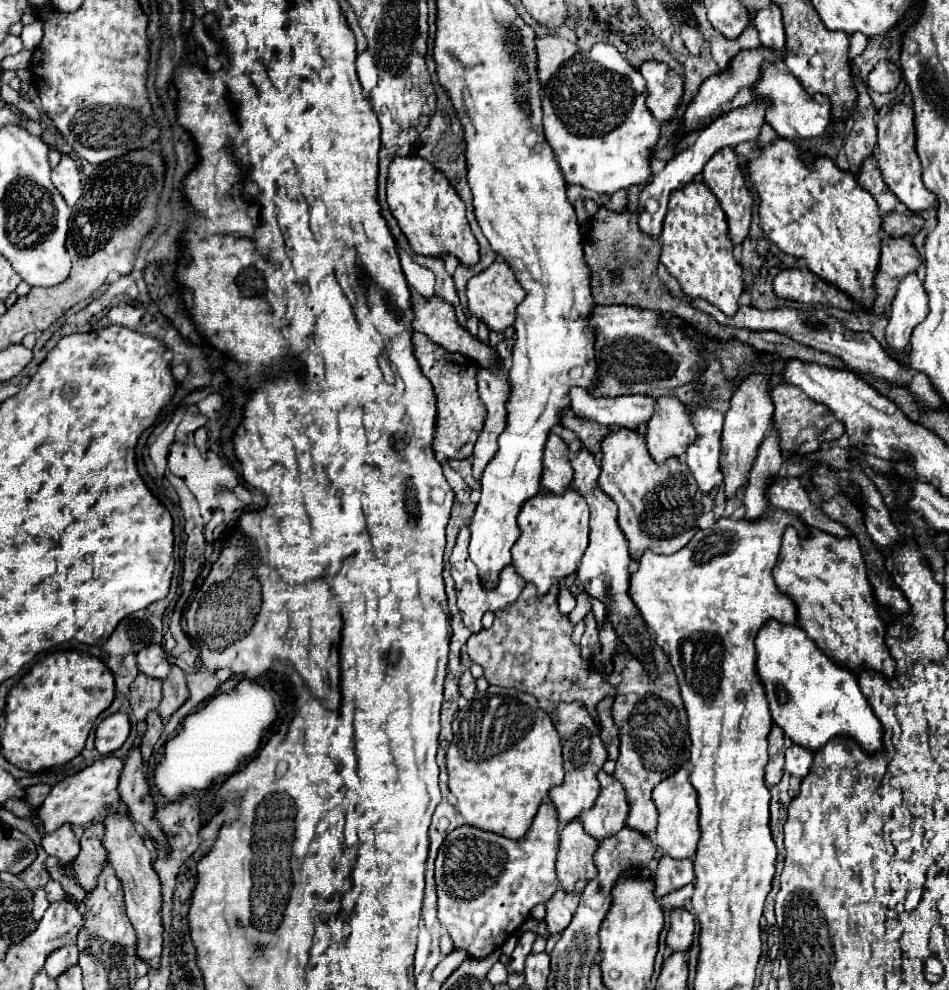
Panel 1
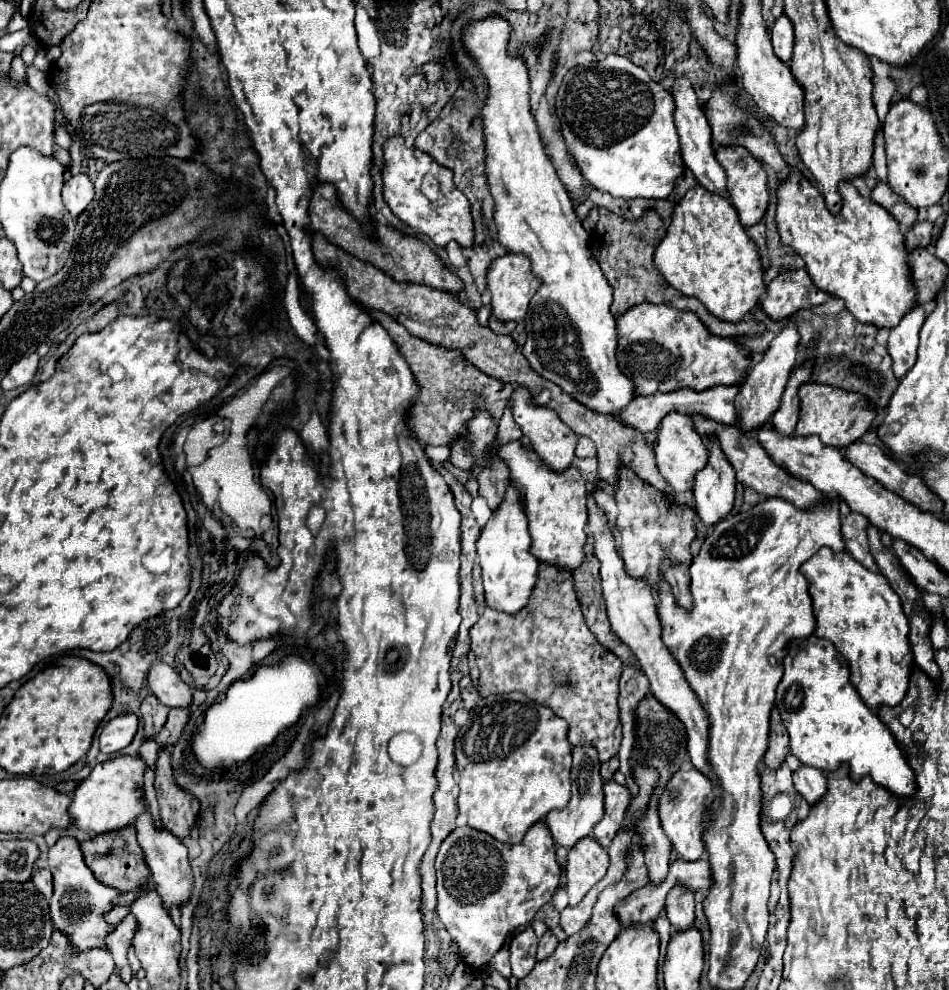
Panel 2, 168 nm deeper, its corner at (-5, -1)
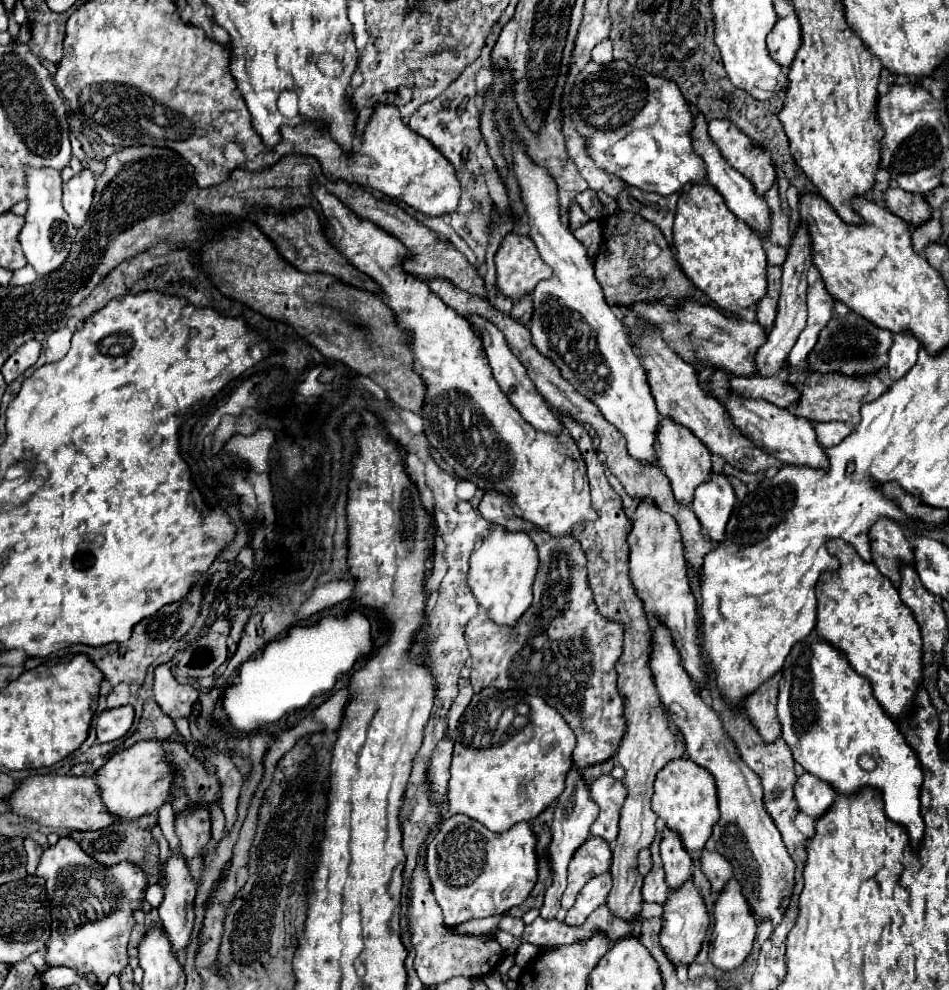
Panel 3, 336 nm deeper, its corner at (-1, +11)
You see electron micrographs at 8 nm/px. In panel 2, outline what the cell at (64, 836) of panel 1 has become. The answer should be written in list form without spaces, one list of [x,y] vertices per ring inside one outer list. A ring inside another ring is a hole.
[[[60,837],[54,847],[50,847],[48,853],[48,869],[54,875],[54,895],[50,899],[50,913],[54,919],[54,927],[66,933],[74,945],[74,949],[90,949],[90,947],[106,947],[104,937],[114,929],[104,919],[102,913],[106,913],[112,907],[112,901],[120,895],[120,891],[110,889],[96,881],[92,871],[86,867],[80,845],[74,837]]]

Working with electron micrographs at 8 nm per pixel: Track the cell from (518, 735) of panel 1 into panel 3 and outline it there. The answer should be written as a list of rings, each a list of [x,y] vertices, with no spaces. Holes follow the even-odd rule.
[[[500,689],[476,693],[456,729],[448,789],[450,813],[468,815],[494,833],[504,833],[516,823],[536,819],[564,791],[564,779],[572,767],[574,747],[576,739],[566,721],[540,697]]]

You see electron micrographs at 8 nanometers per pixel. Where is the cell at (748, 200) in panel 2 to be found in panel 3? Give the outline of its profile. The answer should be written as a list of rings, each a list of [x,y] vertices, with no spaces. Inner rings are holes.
[[[724,119],[710,121],[708,135],[718,145],[724,159],[754,183],[756,193],[764,195],[772,187],[776,173],[768,149],[756,145],[742,129]]]

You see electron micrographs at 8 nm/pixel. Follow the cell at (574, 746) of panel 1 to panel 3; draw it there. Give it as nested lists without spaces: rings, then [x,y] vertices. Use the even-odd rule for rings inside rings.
[[[570,769],[566,777],[566,789],[558,797],[558,805],[554,811],[554,821],[552,821],[552,841],[548,845],[548,859],[550,859],[550,871],[552,871],[552,885],[546,889],[544,895],[544,905],[540,909],[540,915],[544,919],[554,919],[556,911],[560,909],[560,897],[566,889],[566,867],[570,859],[574,857],[576,849],[584,845],[584,841],[590,837],[590,825],[598,817],[598,805],[592,805],[592,799],[588,795],[588,785],[582,779],[582,771]]]

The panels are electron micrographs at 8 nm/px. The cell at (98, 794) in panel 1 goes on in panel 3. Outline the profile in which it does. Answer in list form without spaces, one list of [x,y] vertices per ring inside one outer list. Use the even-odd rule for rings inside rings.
[[[140,741],[130,749],[116,753],[104,767],[98,769],[96,779],[102,789],[104,805],[120,819],[134,821],[136,817],[158,811],[164,803],[172,803],[170,789],[174,781],[174,767],[166,761],[166,749],[162,741]]]

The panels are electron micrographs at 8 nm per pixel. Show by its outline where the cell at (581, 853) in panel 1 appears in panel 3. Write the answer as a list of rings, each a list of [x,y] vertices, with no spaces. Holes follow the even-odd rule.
[[[590,837],[572,857],[572,865],[568,867],[568,887],[562,895],[562,907],[570,909],[580,889],[592,877],[606,873],[610,869],[610,861],[612,861],[610,845],[600,837]]]

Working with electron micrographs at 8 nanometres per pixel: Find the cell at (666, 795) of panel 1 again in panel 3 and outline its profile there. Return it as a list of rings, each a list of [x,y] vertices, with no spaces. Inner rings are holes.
[[[674,759],[674,761],[670,761],[656,775],[652,809],[658,813],[658,817],[670,829],[680,833],[682,843],[684,843],[684,847],[688,851],[704,849],[704,843],[712,835],[712,827],[720,819],[718,799],[716,799],[716,785],[712,781],[712,775],[704,767],[696,765],[690,759]]]

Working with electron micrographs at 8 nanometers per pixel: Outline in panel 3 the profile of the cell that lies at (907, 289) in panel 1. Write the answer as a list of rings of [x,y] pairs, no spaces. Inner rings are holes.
[[[910,333],[894,335],[894,345],[890,349],[890,363],[888,363],[892,381],[904,377],[904,373],[908,373],[908,369],[912,369],[912,365],[916,365],[918,349],[920,349],[920,343]]]

